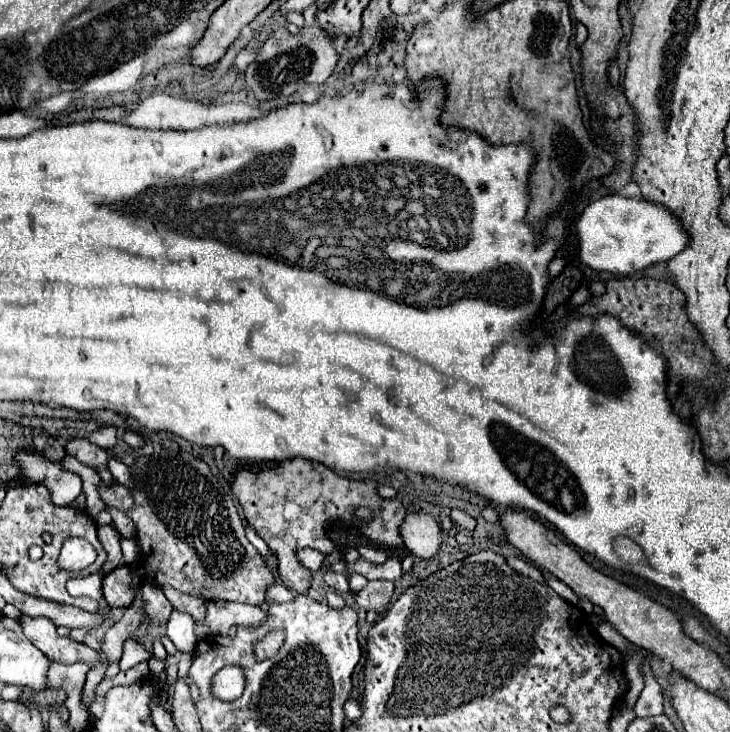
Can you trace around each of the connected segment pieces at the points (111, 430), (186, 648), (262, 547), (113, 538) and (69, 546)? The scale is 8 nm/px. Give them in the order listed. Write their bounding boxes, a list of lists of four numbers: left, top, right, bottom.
[[90,426,116,450],[166,610,198,654],[246,526,270,560],[98,524,122,566],[58,536,96,570]]

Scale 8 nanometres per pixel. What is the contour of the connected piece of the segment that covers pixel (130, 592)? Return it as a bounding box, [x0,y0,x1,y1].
[102,564,144,608]

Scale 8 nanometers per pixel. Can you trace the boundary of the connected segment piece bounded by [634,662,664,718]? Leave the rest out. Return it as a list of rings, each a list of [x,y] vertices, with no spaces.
[[[646,662],[646,668],[644,668],[644,680],[646,680],[646,686],[644,690],[640,692],[640,698],[634,706],[634,712],[636,716],[656,716],[656,714],[662,714],[662,704],[664,704],[664,696],[660,692],[660,686],[658,682],[654,680],[652,672],[650,672],[650,664]]]

